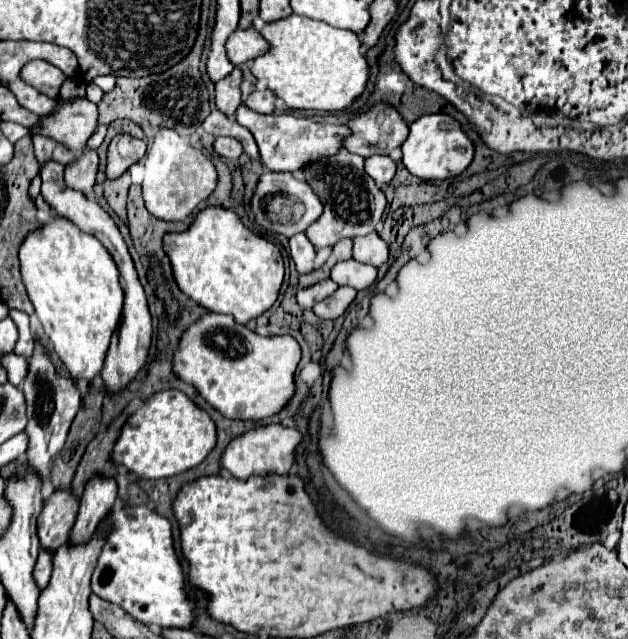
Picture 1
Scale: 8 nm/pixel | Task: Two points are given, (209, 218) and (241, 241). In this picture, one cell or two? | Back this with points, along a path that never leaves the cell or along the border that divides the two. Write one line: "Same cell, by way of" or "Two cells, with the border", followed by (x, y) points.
Same cell, by way of (217, 220)

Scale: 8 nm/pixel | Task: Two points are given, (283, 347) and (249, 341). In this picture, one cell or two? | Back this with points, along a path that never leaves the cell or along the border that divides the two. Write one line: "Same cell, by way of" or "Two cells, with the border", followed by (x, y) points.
Same cell, by way of (266, 346)

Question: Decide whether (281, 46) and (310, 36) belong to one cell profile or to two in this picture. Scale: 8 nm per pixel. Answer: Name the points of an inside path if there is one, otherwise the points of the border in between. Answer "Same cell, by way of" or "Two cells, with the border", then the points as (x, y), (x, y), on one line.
Same cell, by way of (302, 52)

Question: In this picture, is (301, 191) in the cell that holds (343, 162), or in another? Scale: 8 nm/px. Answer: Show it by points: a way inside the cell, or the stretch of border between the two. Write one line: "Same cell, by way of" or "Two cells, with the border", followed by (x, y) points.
Two cells, with the border (299, 175), (312, 186), (316, 195), (324, 204), (324, 212), (320, 220), (310, 225), (305, 232)

